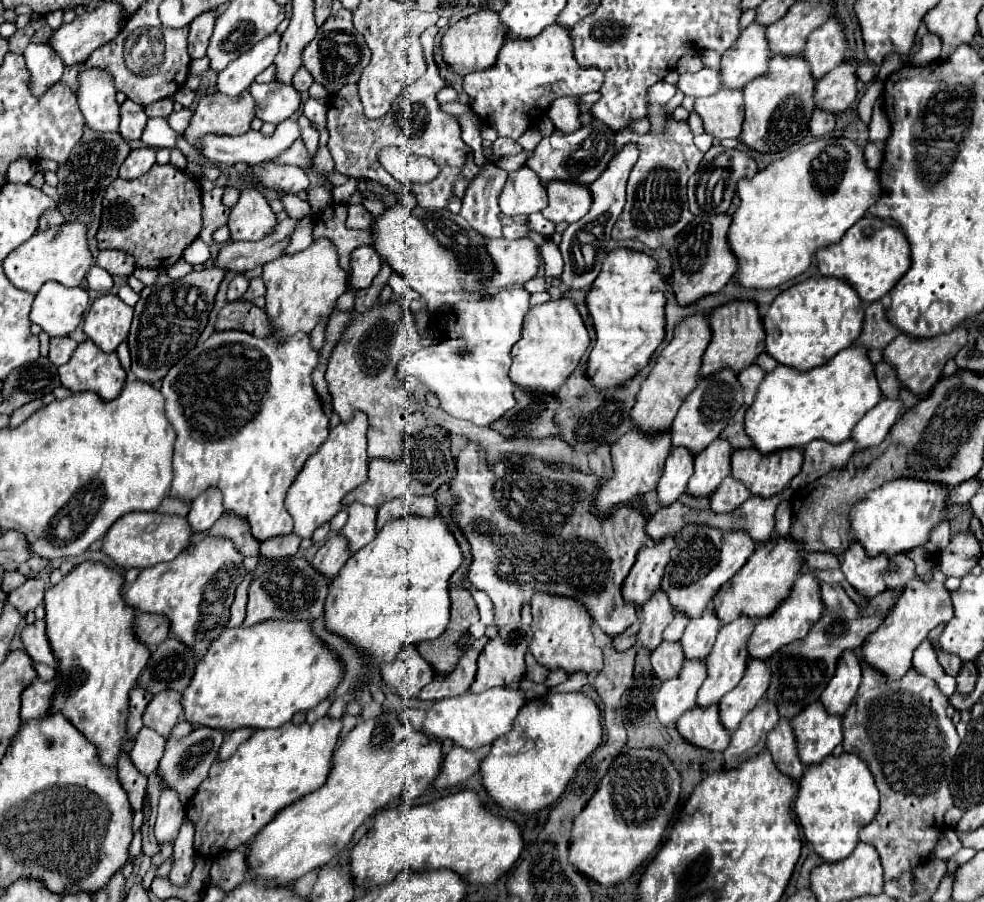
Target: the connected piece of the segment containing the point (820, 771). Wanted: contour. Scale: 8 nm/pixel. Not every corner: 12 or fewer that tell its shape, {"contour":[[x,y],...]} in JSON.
{"contour":[[857,755],[805,769],[793,805],[813,851],[843,861],[879,809]]}

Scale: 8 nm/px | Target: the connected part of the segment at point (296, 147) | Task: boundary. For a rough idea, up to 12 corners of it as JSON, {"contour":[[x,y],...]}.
{"contour":[[299,137],[275,163],[307,167],[309,155]]}

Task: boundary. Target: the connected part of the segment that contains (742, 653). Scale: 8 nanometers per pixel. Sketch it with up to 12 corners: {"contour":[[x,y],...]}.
{"contour":[[757,621],[721,627],[705,659],[697,705],[707,707],[741,681],[747,635]]}

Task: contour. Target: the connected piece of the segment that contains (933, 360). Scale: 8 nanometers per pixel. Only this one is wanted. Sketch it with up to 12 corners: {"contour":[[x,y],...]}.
{"contour":[[965,325],[945,337],[897,335],[885,361],[925,395],[963,349]]}

